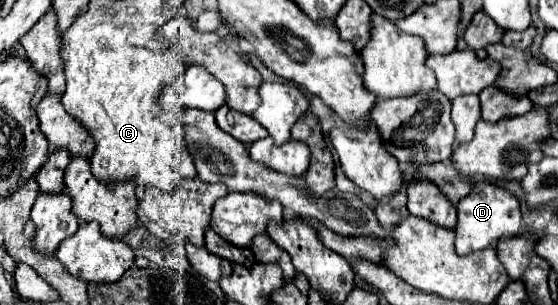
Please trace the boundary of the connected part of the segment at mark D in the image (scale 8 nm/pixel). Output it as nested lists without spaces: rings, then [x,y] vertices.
[[[482,180],[476,182],[468,196],[464,196],[458,204],[458,224],[454,228],[456,232],[456,252],[458,254],[470,254],[474,250],[484,250],[488,246],[494,246],[496,240],[502,236],[516,236],[522,232],[522,216],[520,216],[520,202],[514,194],[508,190]]]

